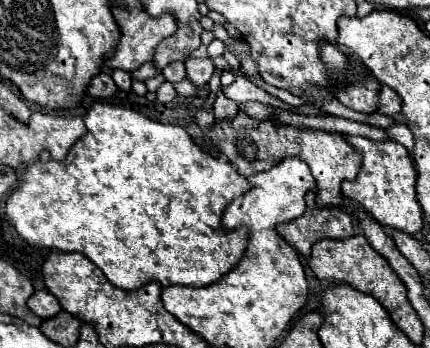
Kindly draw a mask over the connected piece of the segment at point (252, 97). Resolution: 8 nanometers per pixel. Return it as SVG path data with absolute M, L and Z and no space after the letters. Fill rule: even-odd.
M236 76L236 82L232 86L220 87L220 89L229 99L240 102L240 104L242 102L262 102L262 104L268 104L268 106L274 106L274 108L293 111L292 106L282 106L278 102L278 98L270 96L268 92L264 92L262 88L254 86L252 82L248 82L246 78L240 78L240 76Z

